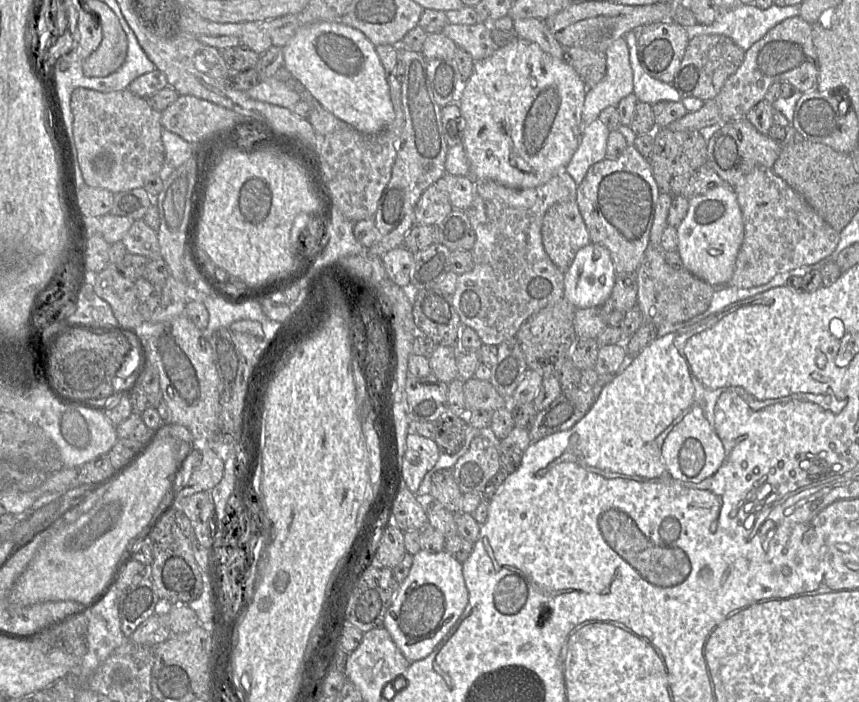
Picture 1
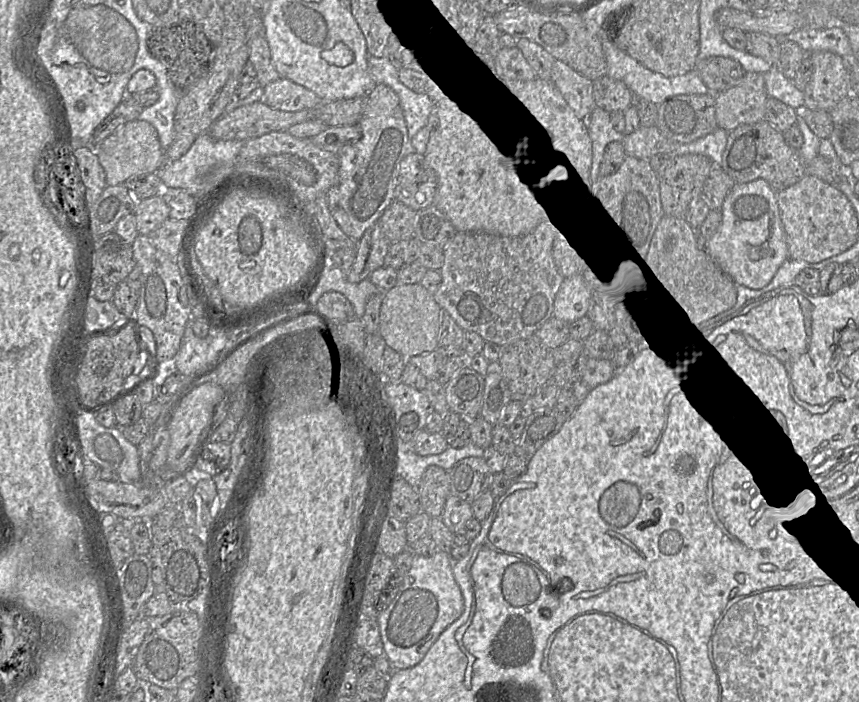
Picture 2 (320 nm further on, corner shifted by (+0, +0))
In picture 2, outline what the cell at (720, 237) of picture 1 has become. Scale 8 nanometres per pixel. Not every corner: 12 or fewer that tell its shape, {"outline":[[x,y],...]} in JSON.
{"outline":[[738,184],[707,253],[735,285],[788,260],[777,191]]}

